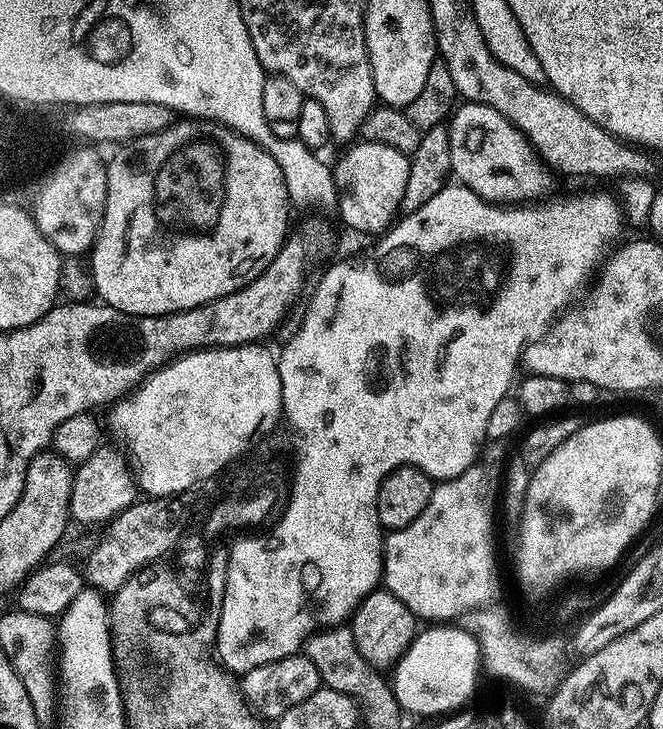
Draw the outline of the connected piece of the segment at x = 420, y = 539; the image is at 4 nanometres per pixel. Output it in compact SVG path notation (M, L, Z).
M480 466L467 468L462 474L458 474L453 480L441 480L433 487L430 494L430 502L426 502L426 510L410 522L410 526L389 531L382 540L382 559L384 570L382 584L387 591L392 592L410 609L412 615L424 622L448 622L452 617L461 617L472 609L479 609L493 599L492 591L496 588L496 552L492 549L492 507L496 504L496 496L492 493L492 480L480 469Z

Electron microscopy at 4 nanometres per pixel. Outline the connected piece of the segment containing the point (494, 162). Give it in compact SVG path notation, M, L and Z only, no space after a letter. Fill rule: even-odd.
M461 103L451 113L447 130L450 134L452 176L464 187L474 190L474 194L481 196L484 201L497 206L524 206L547 197L544 195L552 188L553 173L536 153L528 137L522 135L506 118L502 118L498 110L481 104Z

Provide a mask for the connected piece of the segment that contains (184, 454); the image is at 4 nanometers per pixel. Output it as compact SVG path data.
M254 343L186 352L172 363L156 369L127 398L111 405L112 424L128 442L130 467L139 491L145 497L175 498L187 492L201 480L224 471L232 461L241 459L261 437L281 423L284 403L280 366L273 353L271 356L260 347L264 346Z

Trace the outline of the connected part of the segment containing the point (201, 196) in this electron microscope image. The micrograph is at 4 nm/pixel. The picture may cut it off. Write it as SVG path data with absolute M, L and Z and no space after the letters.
M190 118L187 120L177 121L171 127L160 132L159 134L150 134L143 136L137 140L132 140L128 144L117 147L116 152L112 156L112 161L107 161L106 167L108 170L108 189L106 190L106 202L104 203L104 217L100 219L100 229L96 231L96 243L90 249L90 267L92 270L92 281L96 283L96 296L107 307L117 308L120 312L125 312L131 316L165 316L171 312L185 312L194 306L202 306L214 302L223 296L234 294L238 289L245 288L247 284L254 278L258 278L262 274L262 270L266 270L266 266L270 266L270 262L274 262L274 258L278 254L278 250L289 239L288 233L288 208L290 209L290 201L288 199L288 191L286 190L286 178L282 178L282 169L278 167L278 162L274 162L274 158L270 158L270 154L266 154L266 150L262 150L253 140L248 140L245 136L240 136L233 132L230 128L225 128L223 124L214 124L199 118Z

